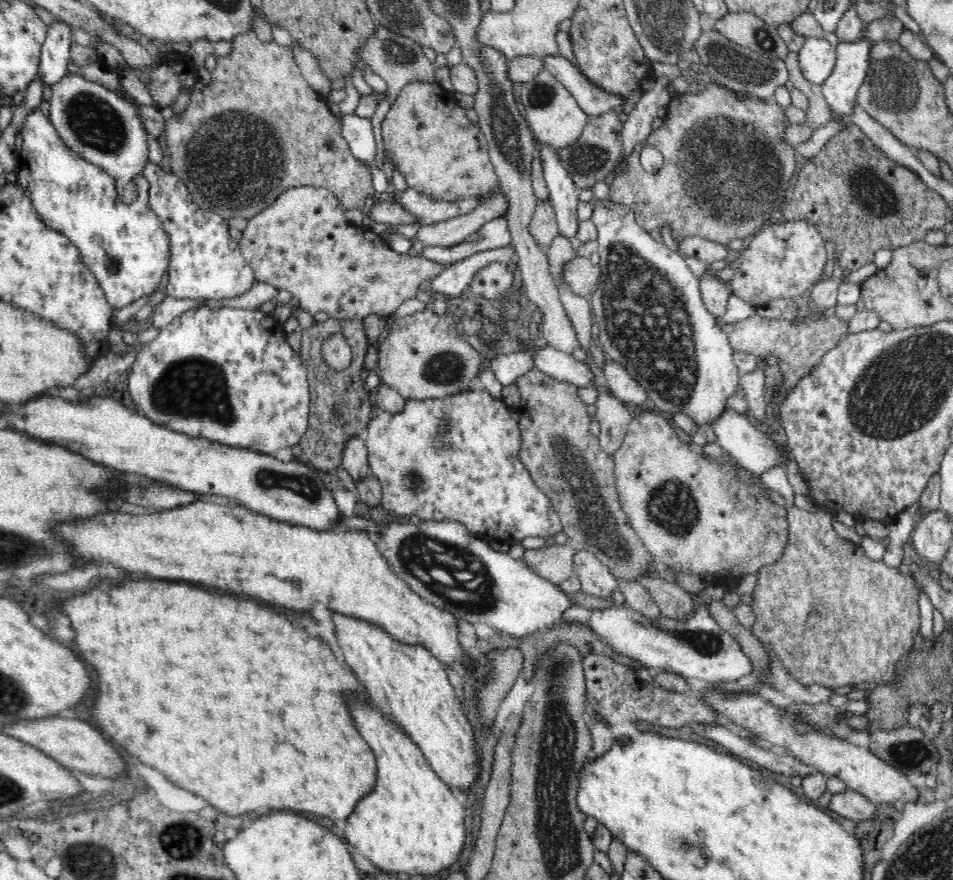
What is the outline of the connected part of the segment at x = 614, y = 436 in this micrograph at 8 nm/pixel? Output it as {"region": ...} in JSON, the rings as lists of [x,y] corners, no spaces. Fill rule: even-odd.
{"region":[[[602,394],[597,398],[595,418],[600,424],[600,448],[612,456],[624,442],[628,424],[633,420],[634,410],[624,406],[622,401],[613,395]]]}

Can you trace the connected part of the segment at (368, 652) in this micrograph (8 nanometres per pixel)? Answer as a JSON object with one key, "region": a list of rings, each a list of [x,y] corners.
{"region":[[[332,613],[338,648],[360,683],[367,689],[372,703],[382,711],[392,724],[398,725],[424,753],[436,775],[448,785],[455,786],[462,794],[470,790],[480,776],[480,748],[474,739],[474,730],[464,715],[460,695],[448,681],[444,666],[422,645],[402,643],[380,626],[356,617]]]}

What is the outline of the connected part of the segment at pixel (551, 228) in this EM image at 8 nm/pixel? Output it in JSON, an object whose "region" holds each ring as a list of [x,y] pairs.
{"region":[[[550,199],[545,201],[538,200],[532,220],[528,222],[528,231],[530,235],[536,239],[536,244],[541,250],[546,250],[558,235],[558,223],[554,216],[554,205],[550,203]]]}

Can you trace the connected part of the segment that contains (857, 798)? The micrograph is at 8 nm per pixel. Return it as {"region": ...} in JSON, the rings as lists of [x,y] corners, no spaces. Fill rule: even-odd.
{"region":[[[845,790],[833,794],[829,808],[834,812],[853,821],[865,821],[871,819],[876,812],[876,804],[872,803],[859,792]]]}

